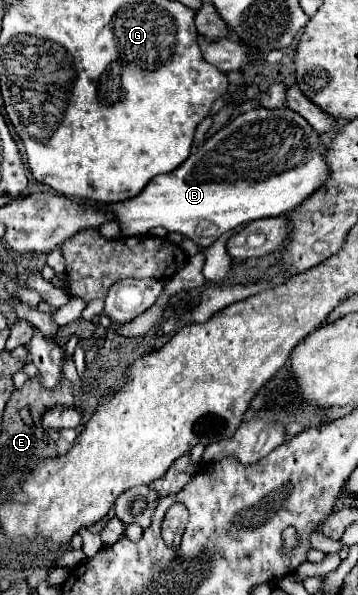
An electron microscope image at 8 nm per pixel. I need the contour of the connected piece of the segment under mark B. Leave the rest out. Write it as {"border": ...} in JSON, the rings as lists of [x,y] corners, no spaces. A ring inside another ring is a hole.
{"border":[[[287,106],[277,110],[257,108],[245,112],[231,120],[215,136],[205,140],[205,144],[195,154],[191,154],[183,162],[183,166],[169,174],[153,178],[153,182],[149,182],[149,186],[145,186],[145,190],[137,198],[113,204],[111,210],[115,212],[115,220],[121,226],[121,236],[147,234],[151,228],[161,226],[169,232],[179,232],[195,240],[201,248],[207,248],[221,234],[241,224],[269,216],[285,216],[287,212],[295,210],[317,188],[321,188],[329,176],[327,164],[323,162],[317,144],[317,132],[309,126],[305,118],[301,118]]]}

